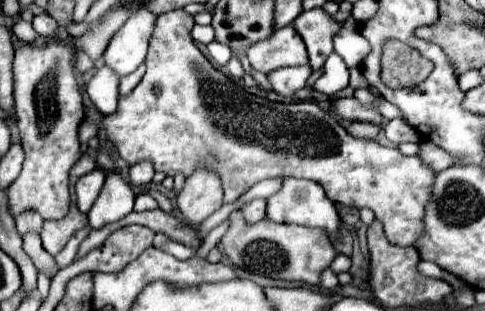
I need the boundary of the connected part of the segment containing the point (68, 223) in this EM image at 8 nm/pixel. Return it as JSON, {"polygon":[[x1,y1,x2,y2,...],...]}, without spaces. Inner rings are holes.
{"polygon":[[74,198,70,200,70,210,62,220,44,220,40,233,43,248,52,256,58,254,67,244,72,234,88,224,84,214,78,214]]}

